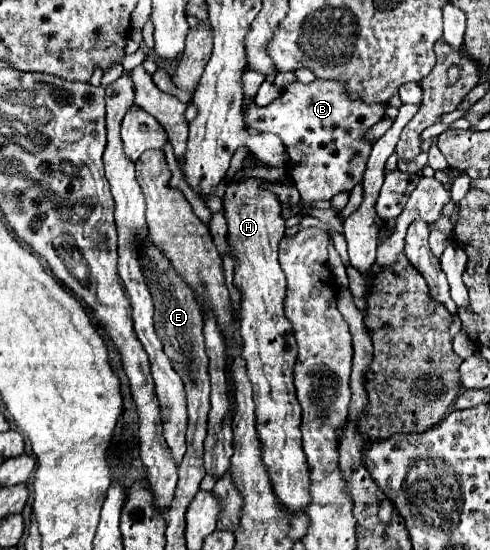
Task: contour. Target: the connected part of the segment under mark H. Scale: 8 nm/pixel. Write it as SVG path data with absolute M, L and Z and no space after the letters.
M242 180L236 184L230 184L226 188L224 206L226 206L226 218L228 218L228 240L232 246L232 254L240 258L240 266L236 268L236 286L242 290L242 308L238 310L240 316L240 332L244 338L242 358L246 360L246 374L252 382L254 392L254 404L256 404L256 430L262 444L262 462L266 466L272 492L276 494L280 506L284 506L288 512L304 512L304 508L312 502L310 498L310 466L306 462L306 454L302 450L302 434L300 434L300 404L296 398L294 388L294 364L298 354L298 344L294 340L294 330L288 318L284 316L284 296L286 296L286 276L278 264L278 242L284 238L284 218L282 218L282 206L274 198L274 194L268 194L268 190L260 190L262 180Z

